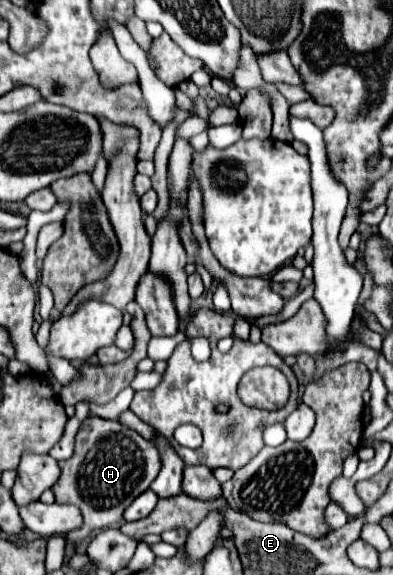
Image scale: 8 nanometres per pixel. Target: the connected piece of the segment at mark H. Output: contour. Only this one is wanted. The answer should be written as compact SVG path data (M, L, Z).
M87 417L79 427L73 457L61 461L61 477L55 487L51 487L57 503L75 505L83 515L83 525L69 531L67 539L77 545L91 533L121 523L123 511L137 495L149 489L159 471L161 459L151 441L143 439L133 429L127 429L119 421Z

